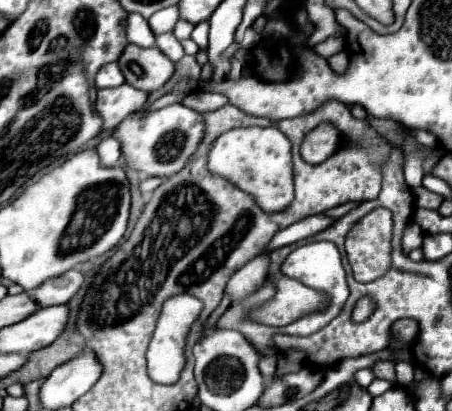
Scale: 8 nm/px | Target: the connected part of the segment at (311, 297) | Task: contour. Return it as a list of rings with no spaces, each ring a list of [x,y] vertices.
[[[302,243],[286,245],[286,247],[282,247],[282,249],[276,249],[274,253],[270,253],[268,279],[272,281],[272,285],[276,287],[276,293],[280,293],[280,295],[274,295],[272,301],[268,301],[268,303],[264,303],[262,307],[254,309],[254,311],[252,311],[252,319],[254,319],[254,321],[264,323],[264,325],[288,325],[288,323],[296,321],[298,317],[302,317],[302,315],[306,315],[306,313],[310,313],[310,311],[322,310],[328,305],[328,296],[325,293],[320,297],[320,295],[318,295],[316,291],[312,291],[310,287],[306,287],[306,285],[302,285],[300,281],[288,278],[281,273],[280,267],[282,267],[284,259],[286,259],[286,257],[290,255],[290,251],[292,251],[294,247],[298,247],[298,245],[302,245]]]

